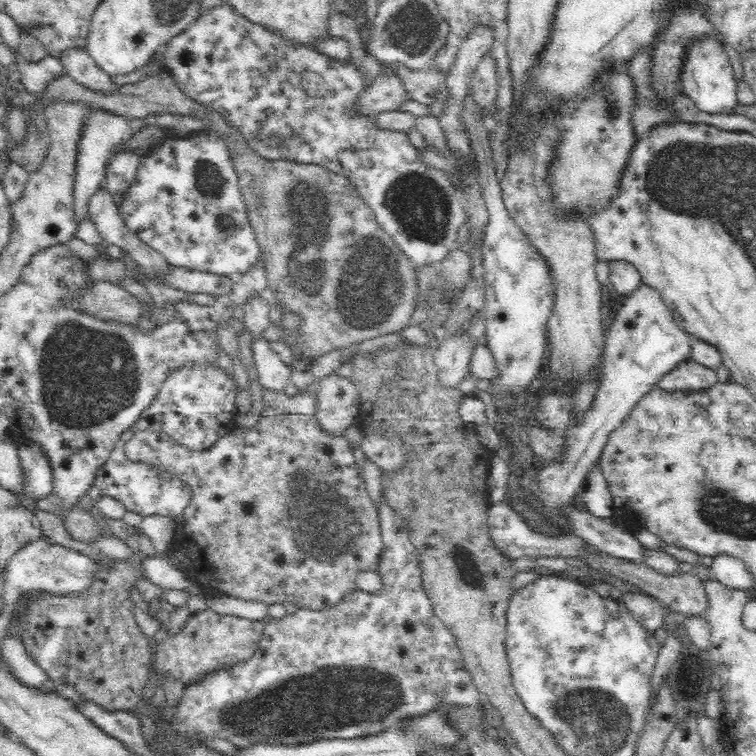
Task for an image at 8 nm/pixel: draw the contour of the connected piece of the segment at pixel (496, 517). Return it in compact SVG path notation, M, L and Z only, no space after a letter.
M505 501L501 503L494 503L491 505L488 518L490 523L490 533L494 543L497 547L506 555L512 559L517 559L523 555L534 558L535 556L570 556L576 557L576 554L580 552L580 546L583 541L575 535L568 535L566 538L558 538L553 540L547 538L542 534L537 534L530 528L530 525L518 513L512 511L510 505Z

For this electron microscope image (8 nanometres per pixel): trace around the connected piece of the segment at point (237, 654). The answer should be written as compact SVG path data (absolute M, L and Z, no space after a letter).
M208 607L198 614L192 614L174 636L168 636L159 647L154 648L154 669L158 674L163 671L168 685L171 684L171 679L174 677L182 683L190 682L192 678L198 678L200 674L204 674L208 670L248 660L258 646L262 630L263 621L261 620L250 620L239 614L222 614Z

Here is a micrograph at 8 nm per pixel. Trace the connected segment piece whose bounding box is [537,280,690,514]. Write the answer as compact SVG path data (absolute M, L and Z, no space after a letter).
M642 281L632 292L625 294L628 298L621 306L620 314L616 317L614 326L606 333L606 342L602 355L600 386L594 401L583 414L582 421L577 425L568 426L562 432L560 452L547 465L537 472L539 480L539 497L546 513L554 513L556 502L570 502L581 492L588 471L598 462L609 434L626 420L640 398L649 392L660 380L660 376L670 372L676 365L689 357L690 337L684 334L682 327L675 323L672 313L666 306L658 290Z

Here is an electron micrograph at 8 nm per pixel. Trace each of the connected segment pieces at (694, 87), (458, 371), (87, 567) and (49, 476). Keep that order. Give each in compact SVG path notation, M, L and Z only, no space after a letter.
M704 32L690 36L682 46L678 85L702 111L711 113L730 112L737 105L736 78L729 58L722 49L722 43L716 39L716 33Z
M447 336L438 349L433 351L438 388L460 389L460 383L470 369L472 355L469 336L460 336L460 338Z
M46 536L31 541L10 557L2 570L4 606L14 606L20 594L30 591L50 591L54 594L68 594L84 590L94 574L94 563L88 556L51 542Z
M25 439L19 446L27 492L33 498L45 498L54 493L53 468L48 453L35 440Z

